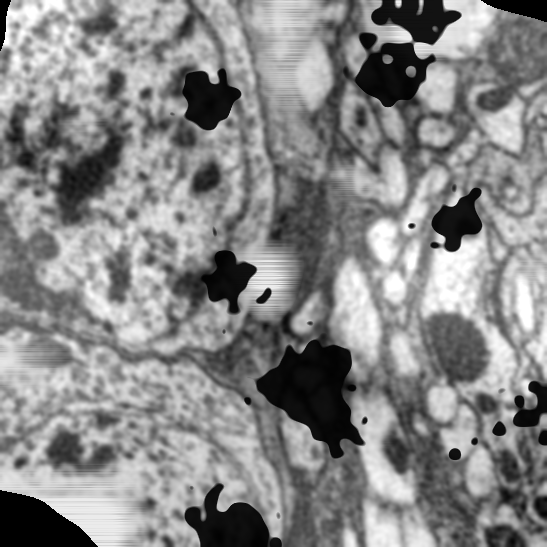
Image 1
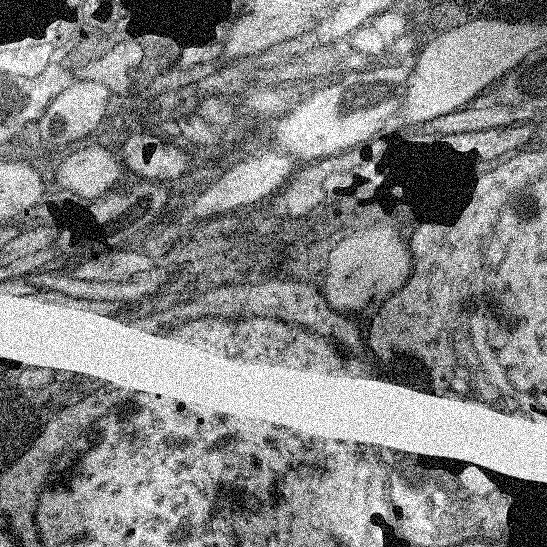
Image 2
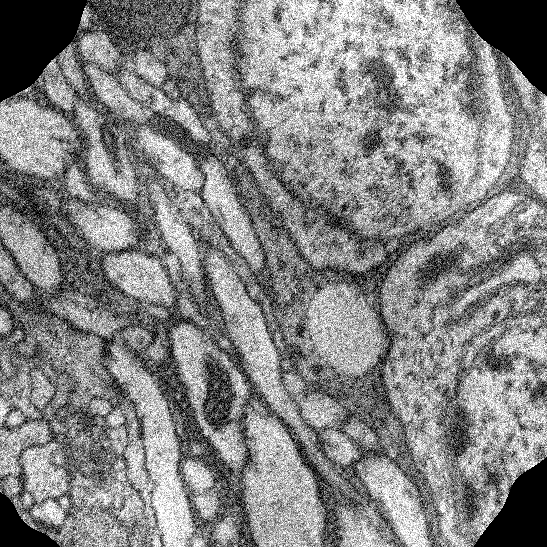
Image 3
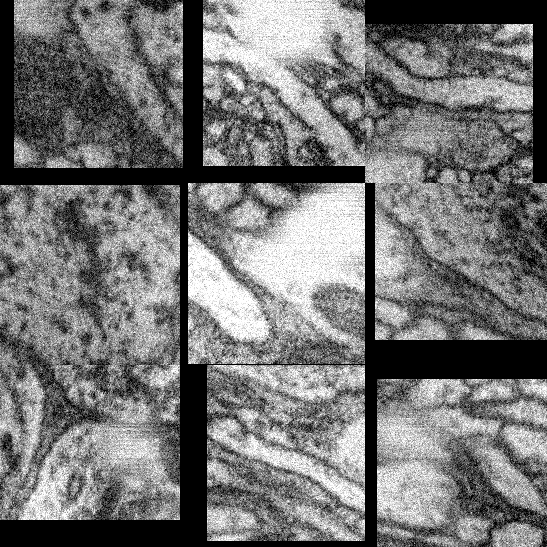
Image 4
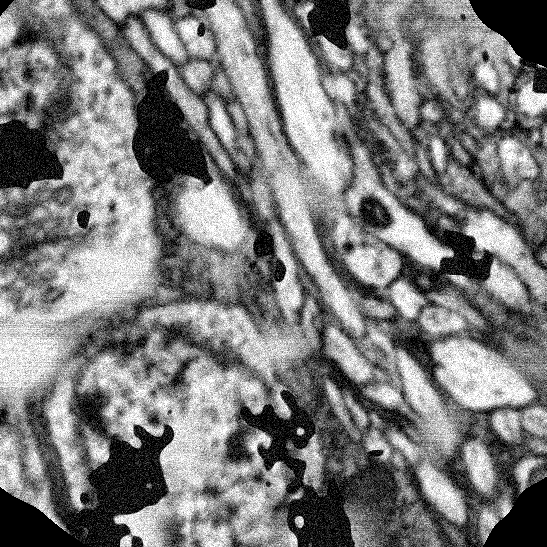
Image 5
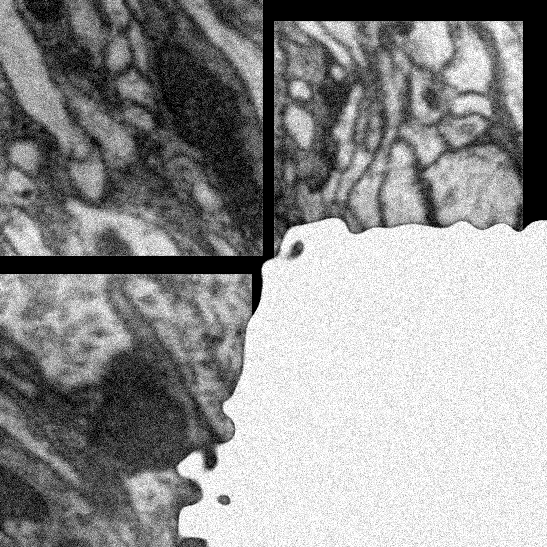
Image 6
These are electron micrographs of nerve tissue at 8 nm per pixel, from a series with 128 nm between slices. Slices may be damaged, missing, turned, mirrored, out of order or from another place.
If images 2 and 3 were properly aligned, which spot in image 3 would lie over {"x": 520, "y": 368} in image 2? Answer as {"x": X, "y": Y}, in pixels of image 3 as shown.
{"x": 519, "y": 328}

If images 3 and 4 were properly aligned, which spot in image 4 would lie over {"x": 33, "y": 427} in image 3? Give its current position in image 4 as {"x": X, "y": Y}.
{"x": 481, "y": 179}

